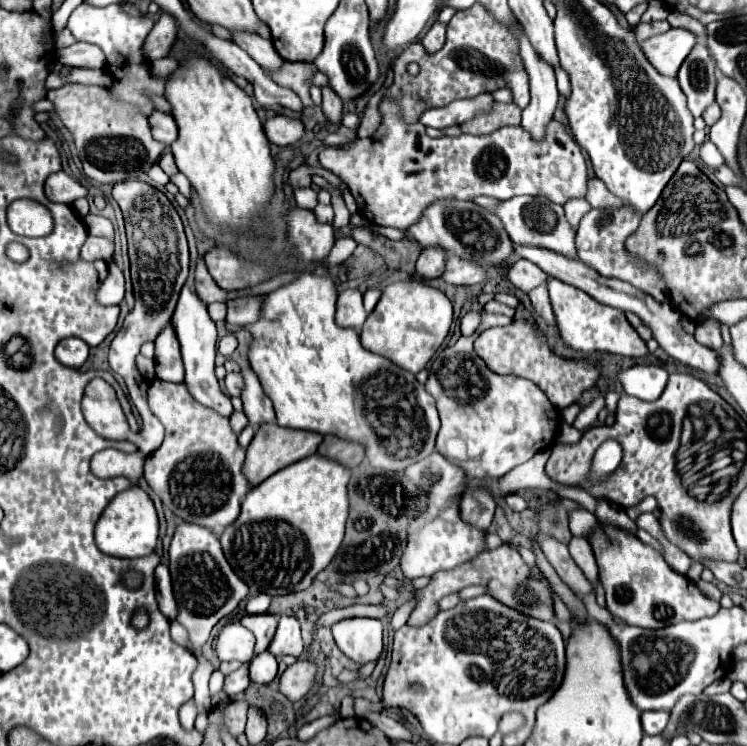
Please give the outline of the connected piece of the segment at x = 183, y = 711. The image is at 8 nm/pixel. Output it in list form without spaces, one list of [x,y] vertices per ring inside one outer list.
[[[190,700],[188,704],[184,704],[180,708],[180,722],[182,722],[184,730],[192,730],[194,728],[194,718],[196,718],[196,706],[194,706],[194,700]]]

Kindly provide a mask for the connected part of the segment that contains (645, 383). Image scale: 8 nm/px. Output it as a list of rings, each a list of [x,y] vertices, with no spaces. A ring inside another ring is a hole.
[[[640,364],[618,374],[626,394],[640,400],[658,400],[668,382],[668,372],[660,366]]]

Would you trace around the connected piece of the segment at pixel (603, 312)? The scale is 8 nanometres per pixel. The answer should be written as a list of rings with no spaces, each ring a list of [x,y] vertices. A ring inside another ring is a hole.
[[[550,278],[548,292],[550,292],[550,302],[552,302],[554,316],[556,316],[556,324],[558,324],[560,336],[566,342],[566,346],[582,352],[584,356],[590,356],[592,352],[608,352],[616,356],[642,358],[648,354],[646,342],[630,326],[624,312],[612,306],[604,306],[596,302],[592,296],[588,296],[586,292],[574,286],[568,286],[564,282],[558,282],[556,278]]]

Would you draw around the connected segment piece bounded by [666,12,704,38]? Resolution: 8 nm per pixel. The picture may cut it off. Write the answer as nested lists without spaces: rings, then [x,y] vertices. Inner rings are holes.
[[[670,12],[666,20],[668,20],[670,26],[674,26],[674,28],[686,28],[686,30],[696,32],[698,38],[704,34],[704,26],[702,26],[698,20],[694,20],[692,16],[688,16],[688,14],[682,14],[682,12]]]

